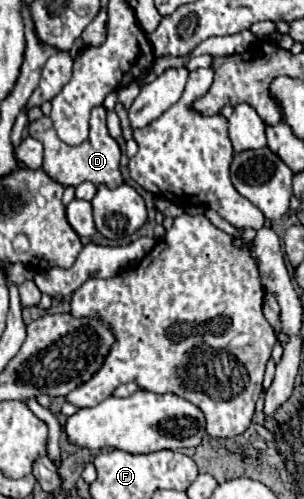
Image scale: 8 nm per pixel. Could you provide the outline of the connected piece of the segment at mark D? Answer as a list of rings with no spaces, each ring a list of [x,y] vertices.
[[[96,106],[90,116],[90,136],[78,146],[70,146],[62,142],[52,126],[52,120],[48,116],[42,116],[36,122],[28,124],[28,134],[42,142],[44,146],[44,164],[42,168],[62,186],[78,186],[82,182],[92,182],[96,186],[106,188],[118,188],[124,180],[120,174],[120,146],[116,140],[108,134],[106,128],[106,110],[102,106]]]

